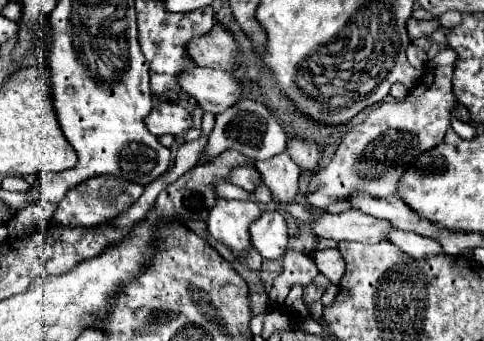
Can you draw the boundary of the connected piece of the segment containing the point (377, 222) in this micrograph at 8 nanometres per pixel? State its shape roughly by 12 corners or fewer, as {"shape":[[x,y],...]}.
{"shape":[[355,209],[325,213],[311,227],[325,239],[385,241],[389,221]]}

